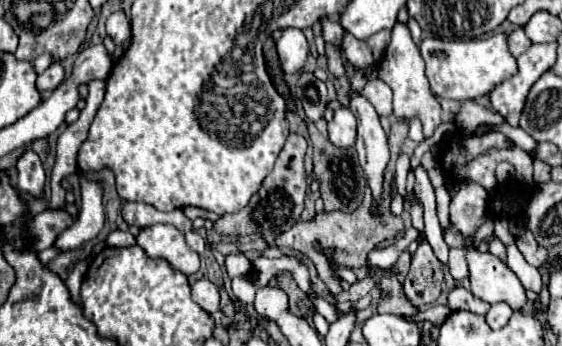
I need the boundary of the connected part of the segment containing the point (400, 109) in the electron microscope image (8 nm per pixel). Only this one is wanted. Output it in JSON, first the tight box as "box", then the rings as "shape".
{"box":[379,24,443,132],"shape":[[[395,24],[385,60],[379,64],[379,78],[385,80],[393,90],[393,114],[397,118],[419,118],[423,124],[423,132],[435,132],[435,128],[443,122],[441,106],[429,88],[429,82],[425,78],[425,62],[419,54],[419,48],[411,40],[407,24]]]}

